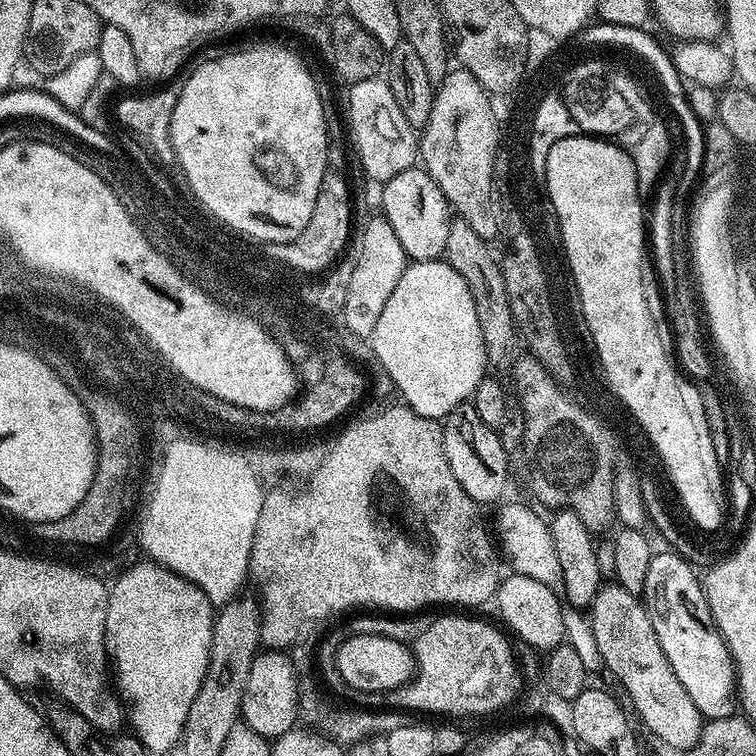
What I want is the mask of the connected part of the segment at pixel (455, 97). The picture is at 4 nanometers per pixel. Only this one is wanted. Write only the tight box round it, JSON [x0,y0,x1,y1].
[418,66,502,238]

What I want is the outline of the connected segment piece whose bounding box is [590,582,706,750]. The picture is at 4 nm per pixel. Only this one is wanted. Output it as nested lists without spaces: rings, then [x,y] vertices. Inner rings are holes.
[[[604,582],[591,600],[590,612],[596,652],[628,691],[641,722],[668,748],[683,750],[694,746],[704,729],[705,717],[694,706],[690,694],[686,694],[686,686],[678,682],[678,674],[674,674],[674,666],[670,666],[666,654],[662,654],[658,634],[654,634],[654,622],[650,622],[643,599],[618,583]]]

